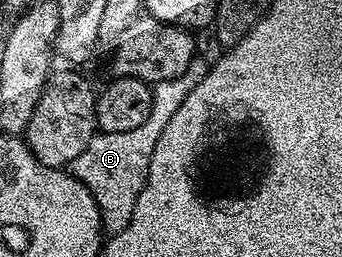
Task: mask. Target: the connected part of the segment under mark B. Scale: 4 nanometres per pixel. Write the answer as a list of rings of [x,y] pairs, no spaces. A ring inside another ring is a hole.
[[[196,57],[189,69],[185,69],[185,73],[169,81],[154,84],[153,109],[145,120],[145,125],[139,126],[138,129],[129,129],[129,133],[94,134],[84,152],[69,164],[70,174],[81,180],[89,193],[93,193],[103,218],[103,230],[108,236],[121,233],[127,228],[129,221],[133,221],[133,205],[137,205],[137,197],[141,197],[157,137],[165,133],[165,125],[169,125],[173,113],[181,109],[181,101],[185,101],[185,97],[193,93],[195,86],[207,76],[208,70],[208,60]]]

